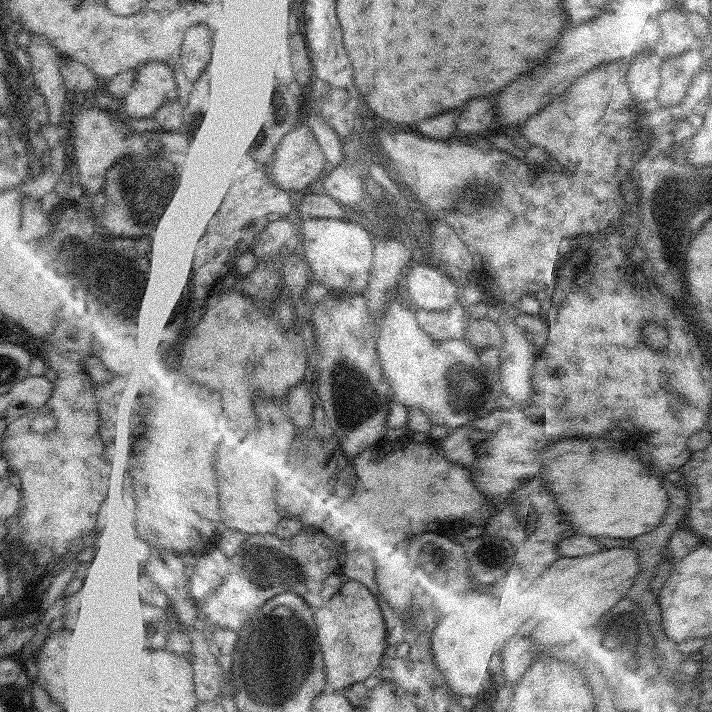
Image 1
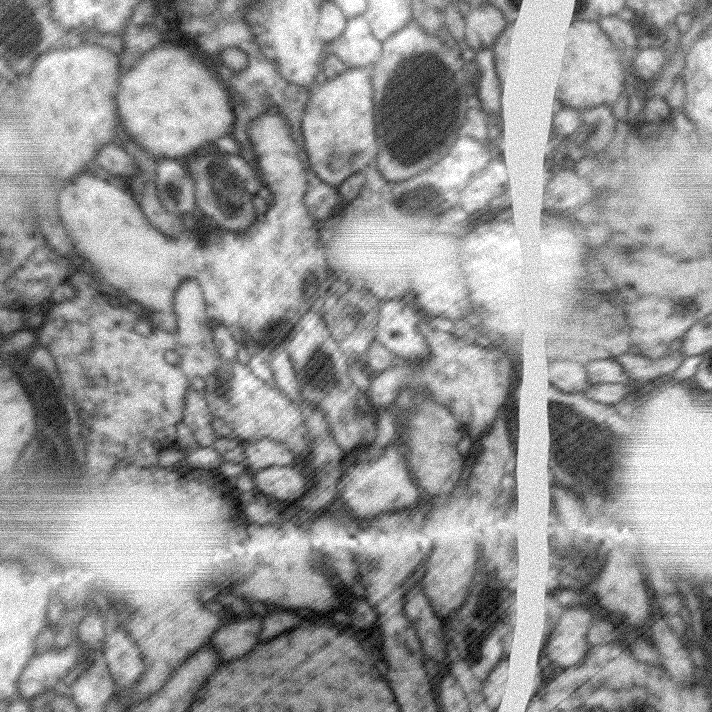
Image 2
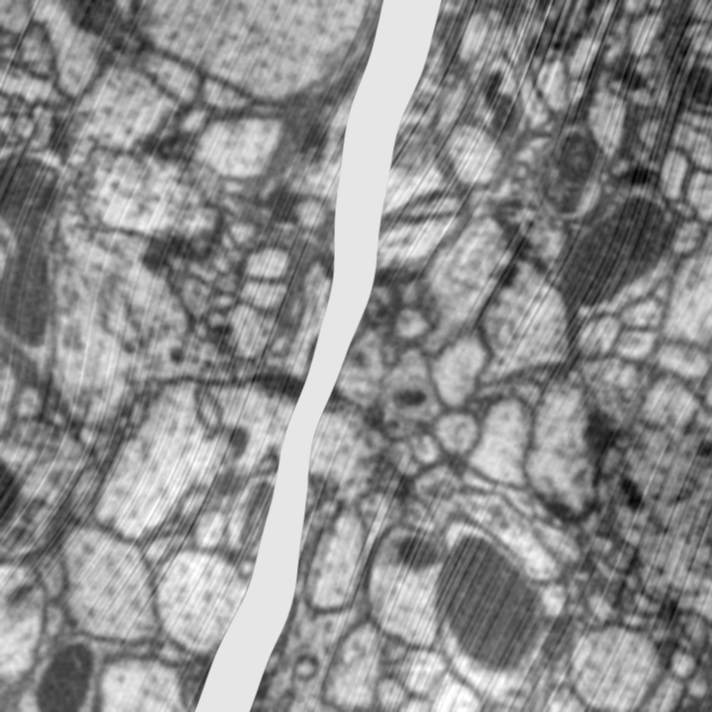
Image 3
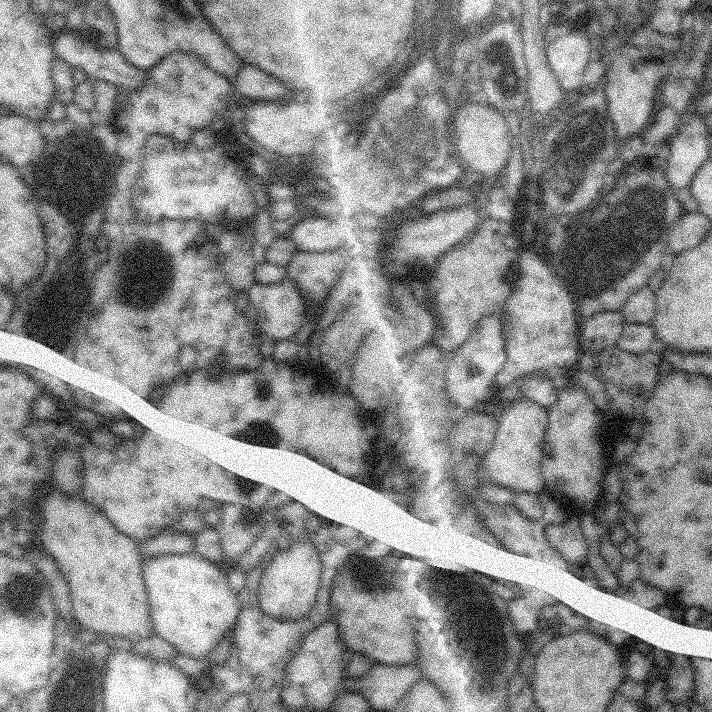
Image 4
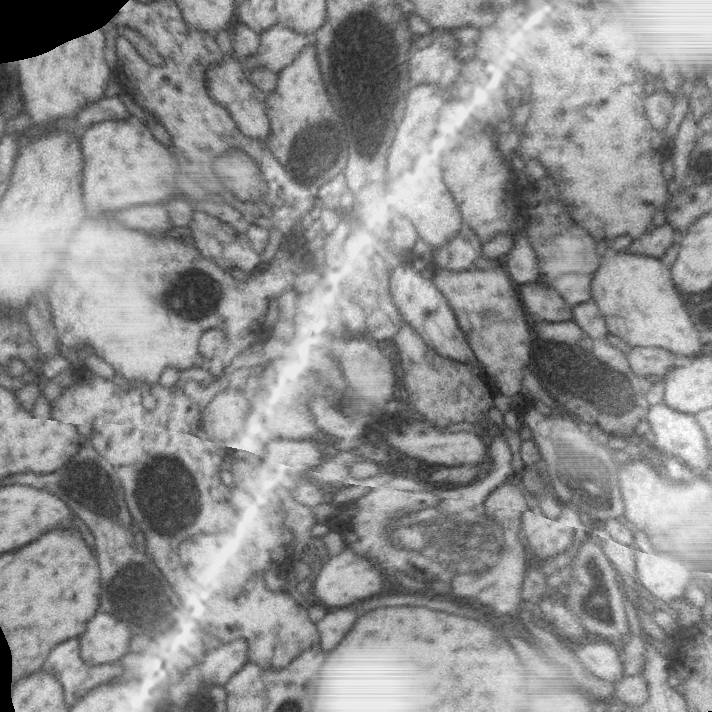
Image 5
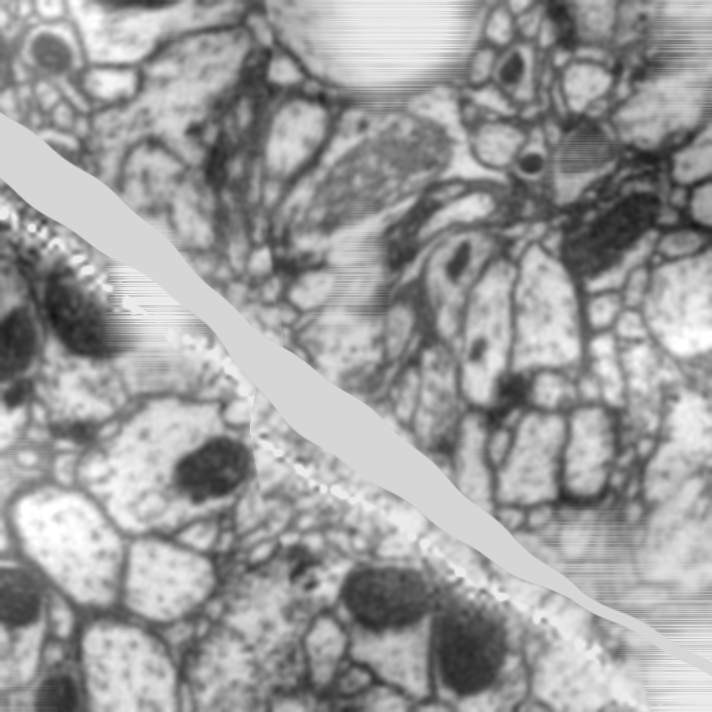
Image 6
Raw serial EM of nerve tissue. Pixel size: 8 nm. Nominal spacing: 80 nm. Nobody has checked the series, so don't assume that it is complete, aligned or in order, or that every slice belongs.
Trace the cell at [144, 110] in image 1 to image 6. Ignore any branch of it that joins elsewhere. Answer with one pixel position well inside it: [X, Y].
[584, 82]

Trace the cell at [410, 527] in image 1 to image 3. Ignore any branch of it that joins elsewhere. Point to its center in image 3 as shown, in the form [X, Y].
[145, 480]

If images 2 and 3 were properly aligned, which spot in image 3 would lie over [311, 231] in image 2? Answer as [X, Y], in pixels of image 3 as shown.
[371, 477]

